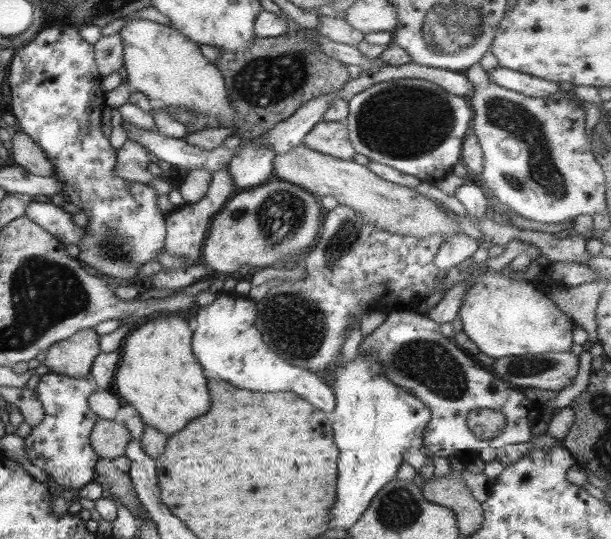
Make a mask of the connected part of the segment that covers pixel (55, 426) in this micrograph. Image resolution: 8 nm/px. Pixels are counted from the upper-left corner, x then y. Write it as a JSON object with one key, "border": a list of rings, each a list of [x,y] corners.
{"border":[[[50,372],[41,376],[34,389],[45,417],[24,438],[25,454],[33,466],[45,470],[61,486],[78,489],[95,479],[95,466],[100,456],[93,450],[90,437],[98,416],[88,406],[88,399],[94,392],[94,387],[86,379],[71,379]]]}

